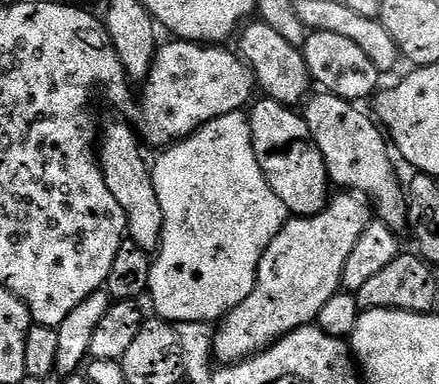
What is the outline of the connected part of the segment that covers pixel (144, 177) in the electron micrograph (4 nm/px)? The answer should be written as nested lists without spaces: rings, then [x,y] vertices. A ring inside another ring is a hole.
[[[113,123],[106,131],[104,128],[99,139],[101,172],[107,181],[107,189],[111,189],[115,201],[119,201],[123,213],[129,216],[128,238],[133,239],[144,251],[153,253],[161,245],[163,208],[159,206],[159,193],[155,193],[150,160],[145,160],[141,152],[142,140],[130,124],[129,127],[125,123]]]

